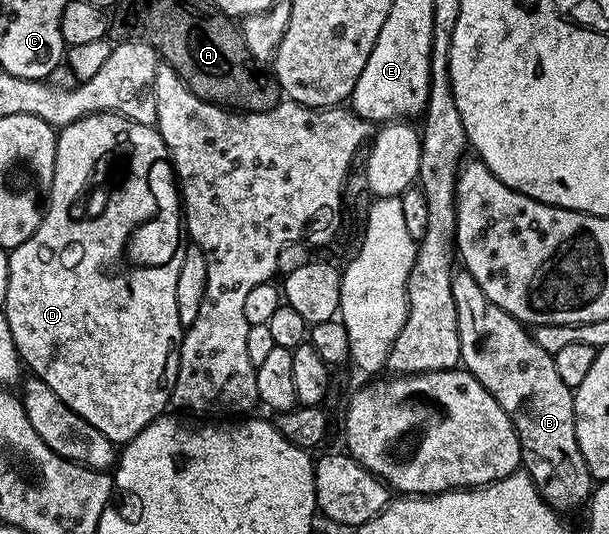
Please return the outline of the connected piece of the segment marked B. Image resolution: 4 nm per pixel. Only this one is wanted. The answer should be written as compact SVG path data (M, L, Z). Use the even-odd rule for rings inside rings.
M464 268L455 269L452 275L452 300L456 300L456 320L460 328L461 365L490 393L504 408L506 415L514 421L514 431L520 440L522 453L521 469L536 484L540 496L556 511L578 510L587 505L592 493L592 479L588 472L588 464L584 464L584 456L580 452L580 444L576 440L576 424L574 423L574 390L564 380L560 380L560 372L556 372L553 354L544 352L540 344L536 344L533 333L504 308L492 304L488 296L476 284L476 280Z

